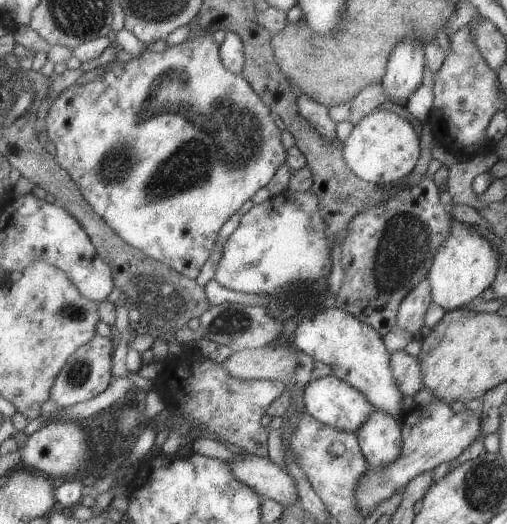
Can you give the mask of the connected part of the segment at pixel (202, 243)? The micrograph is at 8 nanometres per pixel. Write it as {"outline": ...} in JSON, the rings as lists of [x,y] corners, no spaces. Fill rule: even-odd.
{"outline":[[[196,19],[189,26],[189,37],[180,44],[167,46],[161,53],[145,49],[126,62],[113,65],[107,73],[82,85],[71,84],[61,91],[48,106],[44,129],[48,141],[55,147],[55,161],[75,183],[78,193],[93,208],[96,214],[125,243],[140,249],[151,260],[164,263],[185,277],[194,279],[203,262],[211,255],[218,242],[218,231],[248,199],[261,187],[265,187],[275,170],[284,162],[286,151],[281,146],[281,131],[269,116],[270,109],[259,99],[243,76],[231,73],[221,63],[219,45],[211,38],[212,31],[203,29]]]}

